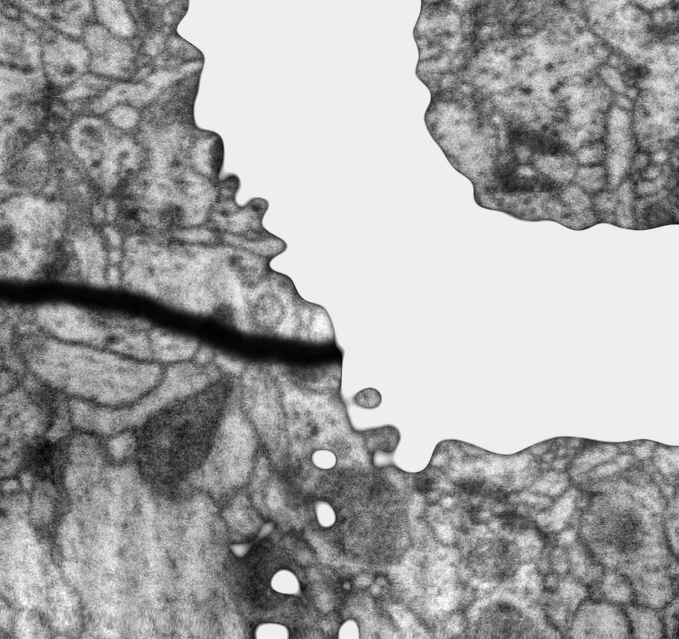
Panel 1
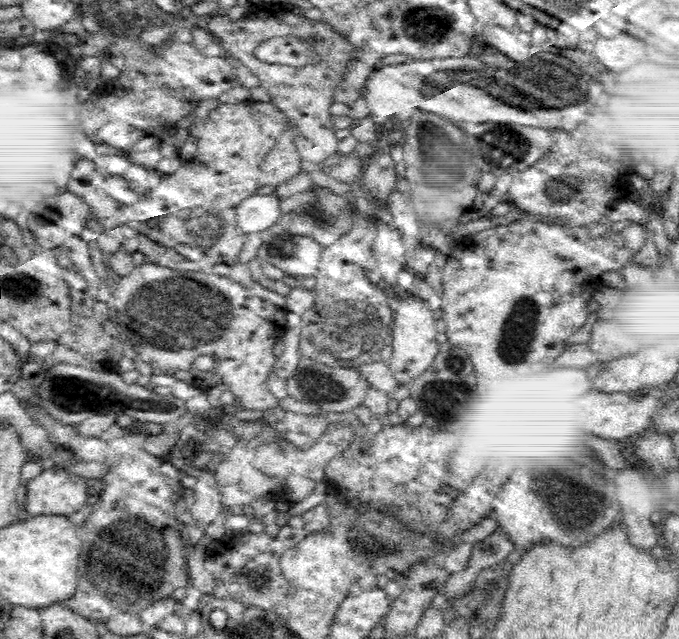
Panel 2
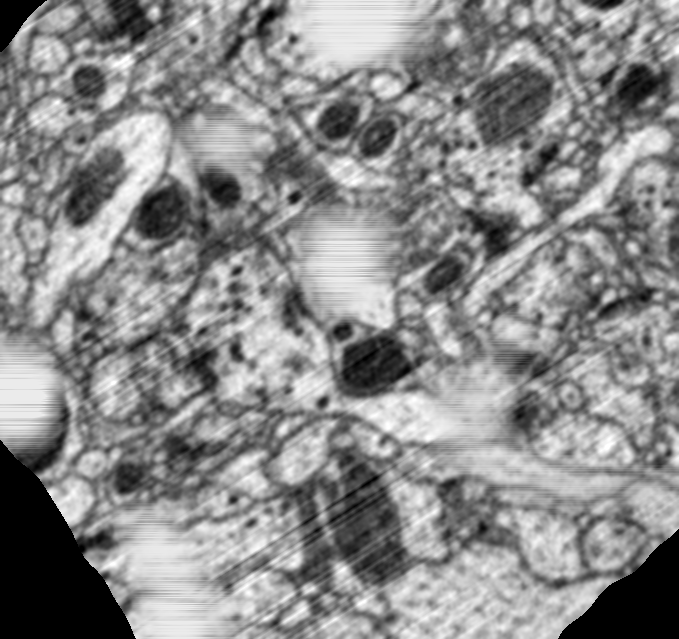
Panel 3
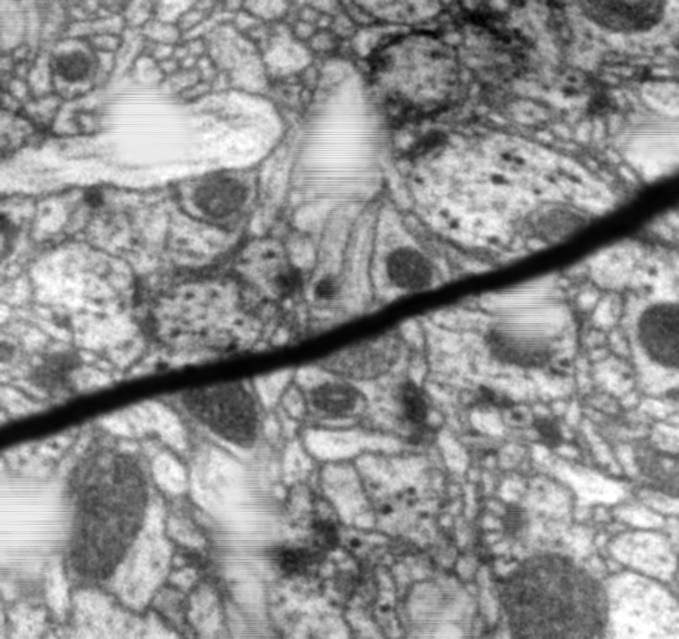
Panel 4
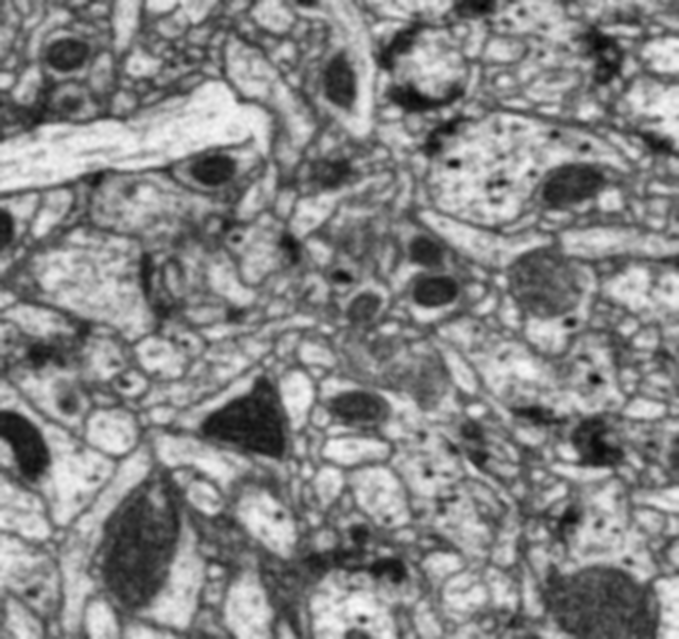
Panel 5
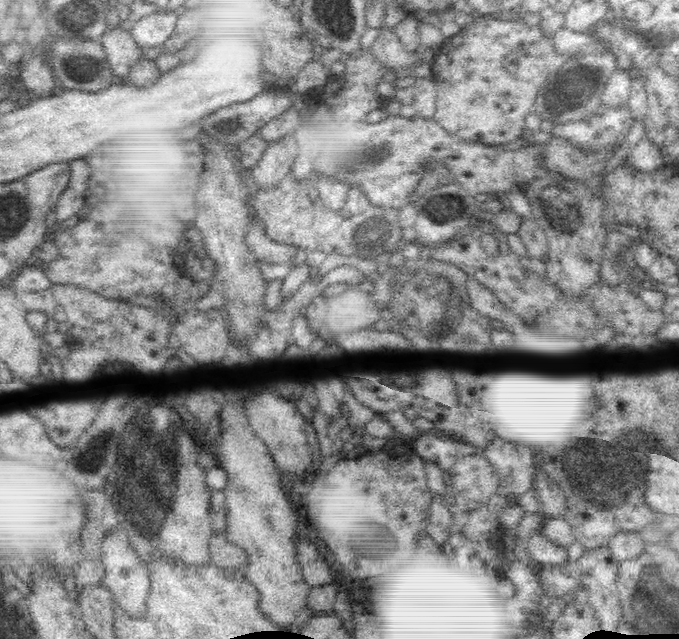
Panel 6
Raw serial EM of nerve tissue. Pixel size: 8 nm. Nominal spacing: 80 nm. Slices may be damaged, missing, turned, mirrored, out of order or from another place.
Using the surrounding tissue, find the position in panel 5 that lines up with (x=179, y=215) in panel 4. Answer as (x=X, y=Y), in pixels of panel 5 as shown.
(x=178, y=190)

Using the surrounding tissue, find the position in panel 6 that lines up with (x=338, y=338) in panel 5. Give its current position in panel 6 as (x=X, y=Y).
(x=373, y=285)

